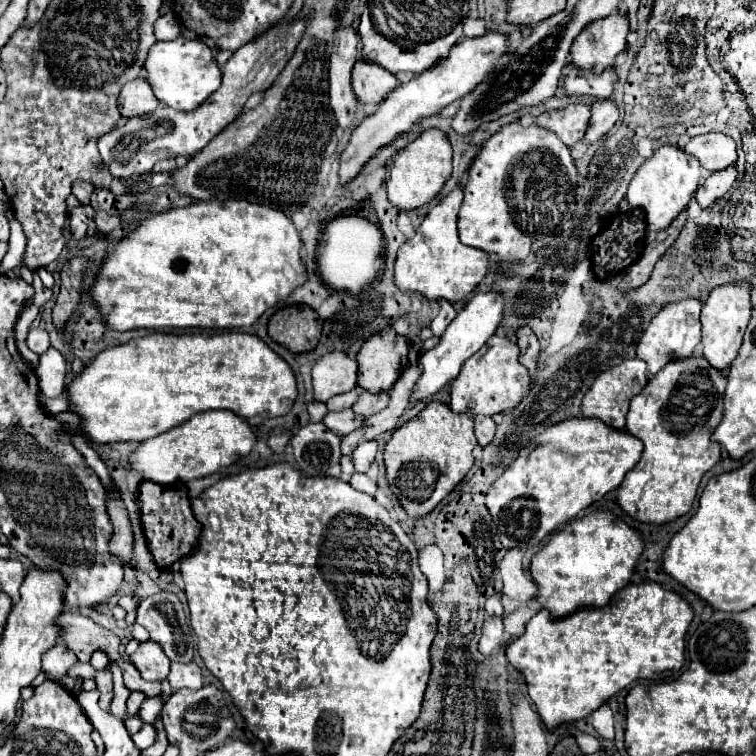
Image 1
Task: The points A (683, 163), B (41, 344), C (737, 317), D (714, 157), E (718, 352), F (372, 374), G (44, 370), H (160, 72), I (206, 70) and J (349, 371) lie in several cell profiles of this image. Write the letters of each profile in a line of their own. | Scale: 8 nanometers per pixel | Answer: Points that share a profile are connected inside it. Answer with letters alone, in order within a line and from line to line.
A
B
C E
D
F
G
H I
J

